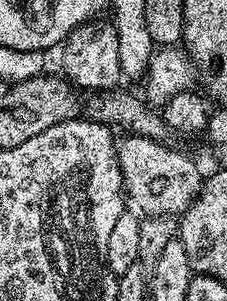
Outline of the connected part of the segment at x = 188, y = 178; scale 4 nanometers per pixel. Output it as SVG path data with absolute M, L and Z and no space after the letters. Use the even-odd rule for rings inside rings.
M130 133L124 137L125 140L117 143L117 160L121 166L121 176L125 182L124 194L128 202L146 216L184 215L201 192L203 174L197 168L196 161L191 156L168 147L168 142L160 139L148 139Z

